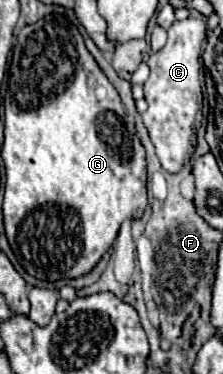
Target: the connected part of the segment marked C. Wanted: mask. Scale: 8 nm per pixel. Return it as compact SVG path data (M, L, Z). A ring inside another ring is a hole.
M189 16L187 20L181 22L173 22L173 26L167 30L167 44L161 52L157 52L155 56L147 58L147 64L151 68L151 76L147 78L147 82L143 84L145 88L145 100L149 104L147 112L143 114L143 124L149 130L151 142L155 146L157 158L161 162L161 166L167 172L179 172L191 158L195 144L197 144L197 128L201 126L203 120L203 92L201 92L201 82L199 82L199 56L201 56L201 46L205 40L205 20L201 18L193 18Z

